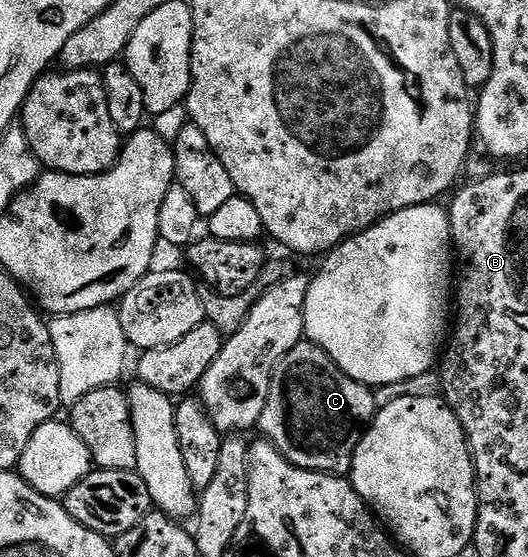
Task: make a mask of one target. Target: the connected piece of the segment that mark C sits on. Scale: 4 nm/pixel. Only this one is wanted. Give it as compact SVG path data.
M301 341L289 353L282 364L282 375L283 371L284 403L288 406L287 450L292 454L292 463L307 471L327 471L333 475L351 472L354 453L376 417L377 392L354 381L311 341Z

